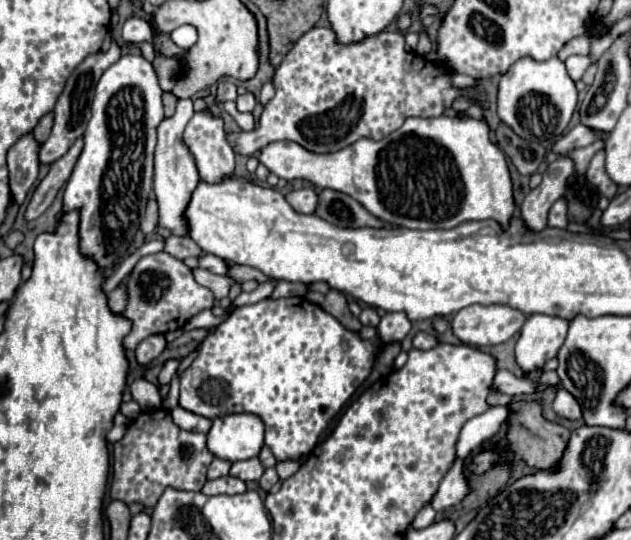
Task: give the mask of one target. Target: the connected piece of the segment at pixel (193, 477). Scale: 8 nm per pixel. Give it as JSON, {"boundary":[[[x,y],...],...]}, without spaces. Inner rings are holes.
{"boundary":[[[157,409],[157,411],[147,411],[141,413],[127,429],[125,437],[113,445],[113,481],[111,481],[111,499],[119,499],[123,503],[133,503],[139,501],[147,507],[153,507],[157,499],[161,497],[161,491],[165,487],[175,487],[183,491],[201,491],[203,483],[207,481],[207,467],[213,461],[213,455],[209,453],[207,445],[207,435],[205,433],[191,433],[183,431],[173,423],[169,417],[167,409]]]}

